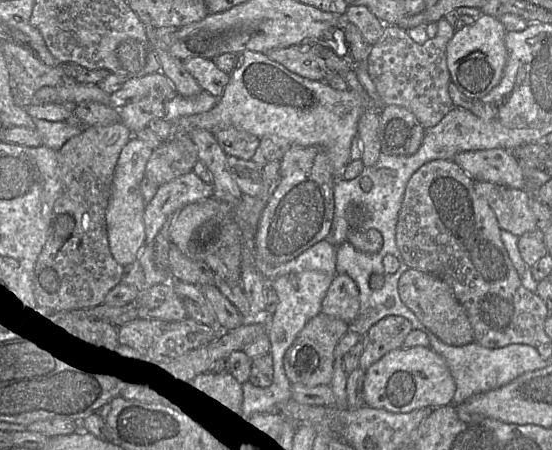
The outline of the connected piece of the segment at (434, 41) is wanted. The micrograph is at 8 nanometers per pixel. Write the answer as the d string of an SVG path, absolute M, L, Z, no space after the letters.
M445 17L436 24L436 36L424 43L416 43L406 30L397 25L385 25L383 34L367 58L369 75L383 104L407 108L426 129L438 124L455 107L448 93L451 78L446 58L447 44L455 29Z

